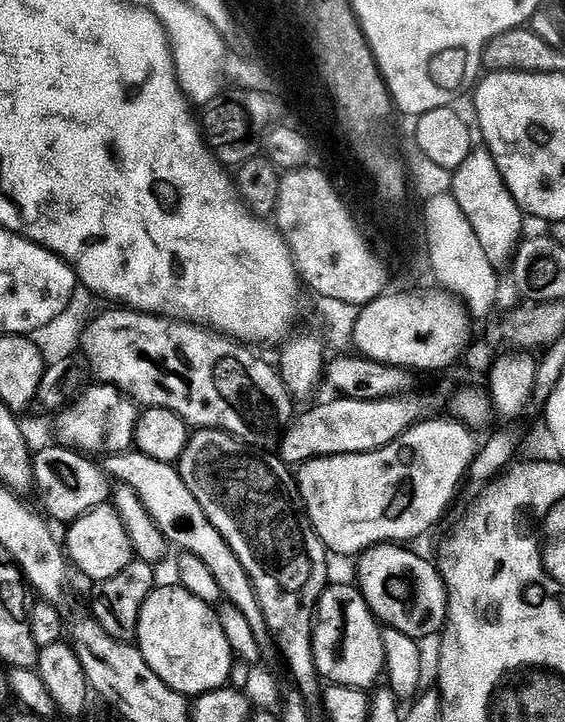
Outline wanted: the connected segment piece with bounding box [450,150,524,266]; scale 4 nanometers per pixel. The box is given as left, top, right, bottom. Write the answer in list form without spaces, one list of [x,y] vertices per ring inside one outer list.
[[[487,150],[472,151],[466,161],[453,171],[451,178],[450,194],[469,219],[486,256],[492,264],[507,265],[524,234],[520,230],[520,216],[522,217],[524,211],[508,191],[492,153]]]

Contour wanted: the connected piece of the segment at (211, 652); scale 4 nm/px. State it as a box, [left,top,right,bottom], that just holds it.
[134,586,234,698]

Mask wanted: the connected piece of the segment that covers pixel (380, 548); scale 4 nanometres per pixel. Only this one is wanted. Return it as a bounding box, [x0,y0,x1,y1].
[356,544,448,642]

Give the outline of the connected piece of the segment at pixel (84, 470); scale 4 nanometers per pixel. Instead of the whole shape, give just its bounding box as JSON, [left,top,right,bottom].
[32,447,110,526]

